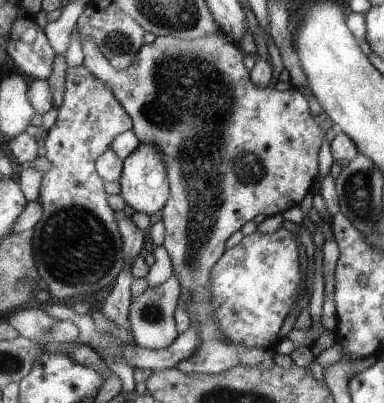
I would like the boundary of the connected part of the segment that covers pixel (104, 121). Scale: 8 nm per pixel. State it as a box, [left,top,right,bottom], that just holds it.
[34,66,134,310]

